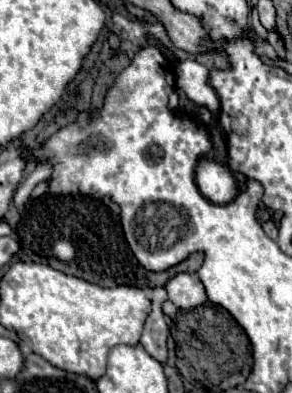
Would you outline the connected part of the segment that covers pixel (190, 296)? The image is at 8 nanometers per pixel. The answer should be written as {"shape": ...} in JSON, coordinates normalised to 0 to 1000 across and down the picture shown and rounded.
{"shape":[[[647,695],[599,700],[592,710],[579,710],[565,735],[579,746],[579,766],[592,766],[613,786],[661,786],[661,781],[702,771],[702,761],[709,761],[682,705],[647,700]]]}

